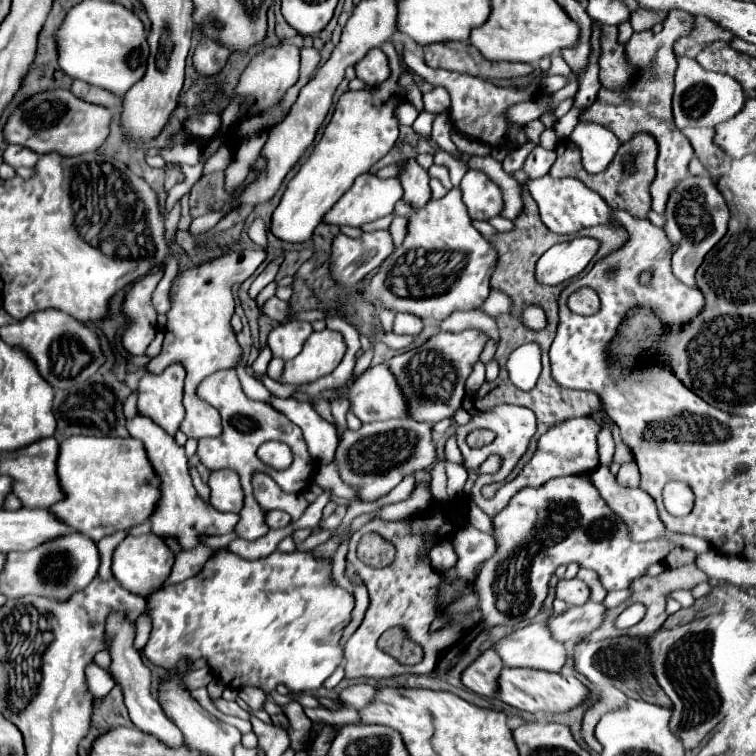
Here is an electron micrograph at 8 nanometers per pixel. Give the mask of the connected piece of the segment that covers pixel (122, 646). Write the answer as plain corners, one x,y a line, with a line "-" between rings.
110,613
108,615
104,641
106,641
106,647
108,647
110,659
112,659
112,663
110,663
110,675
122,687
122,691
124,691
124,701
126,701
126,707
128,707
132,723
140,731
158,737
166,747
178,749
184,743
182,733
180,733
180,729
176,729
176,725
172,725
172,721
164,719
164,713
162,713
156,697
152,695
152,675
150,675
150,671
140,661
140,653
134,647
134,635
136,635
136,627
134,627
132,621
128,621
126,613

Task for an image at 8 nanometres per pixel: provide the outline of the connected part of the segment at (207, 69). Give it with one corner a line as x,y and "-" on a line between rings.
200,37
200,45
194,53
194,65
198,69
198,73
202,75
214,75
222,69
222,65
226,63
226,59
230,57
230,51
216,45
214,41

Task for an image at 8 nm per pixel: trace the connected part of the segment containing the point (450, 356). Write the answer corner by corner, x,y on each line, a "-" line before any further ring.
466,329
460,333
446,333
440,331
438,335
430,337
424,345
400,353
388,361
396,383
406,397
408,415
418,421
442,421
452,417
464,399
464,381
472,371
472,365
478,361
480,351
484,349
486,335
478,329

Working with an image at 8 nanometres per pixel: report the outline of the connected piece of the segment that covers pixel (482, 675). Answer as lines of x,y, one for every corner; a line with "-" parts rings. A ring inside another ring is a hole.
492,649
482,651
464,671
462,671
462,685
478,695
484,697
494,697
496,693
496,679
498,673
502,671
502,661
500,657
496,657
496,653

